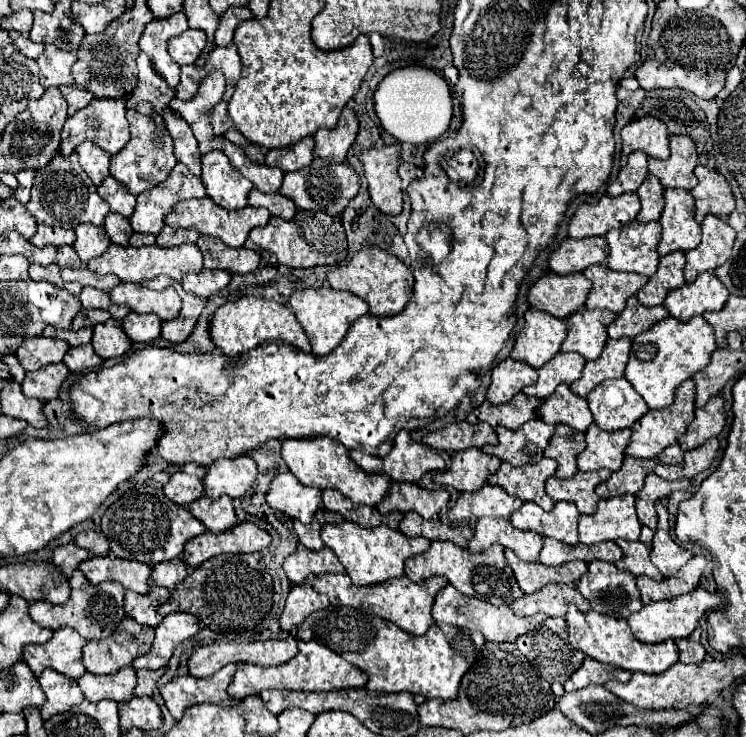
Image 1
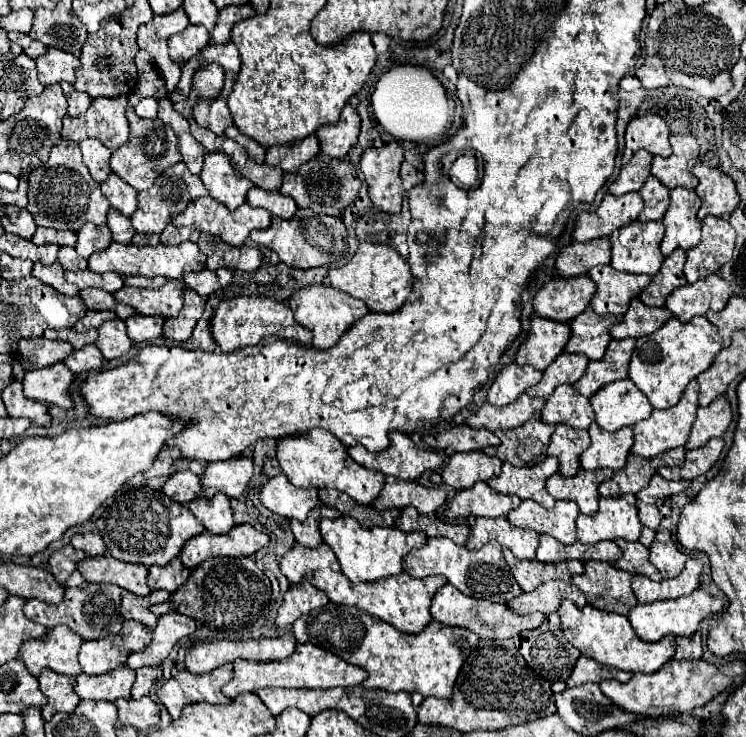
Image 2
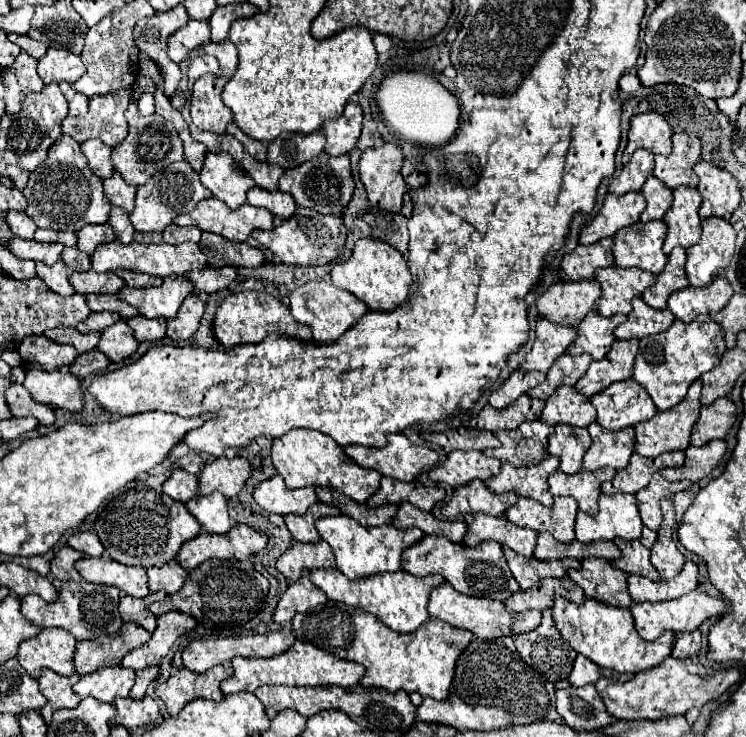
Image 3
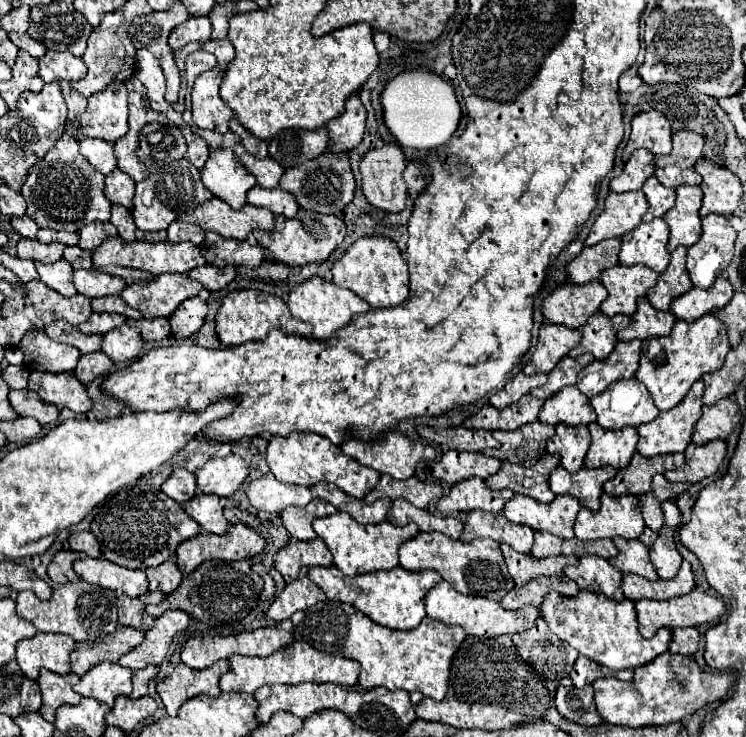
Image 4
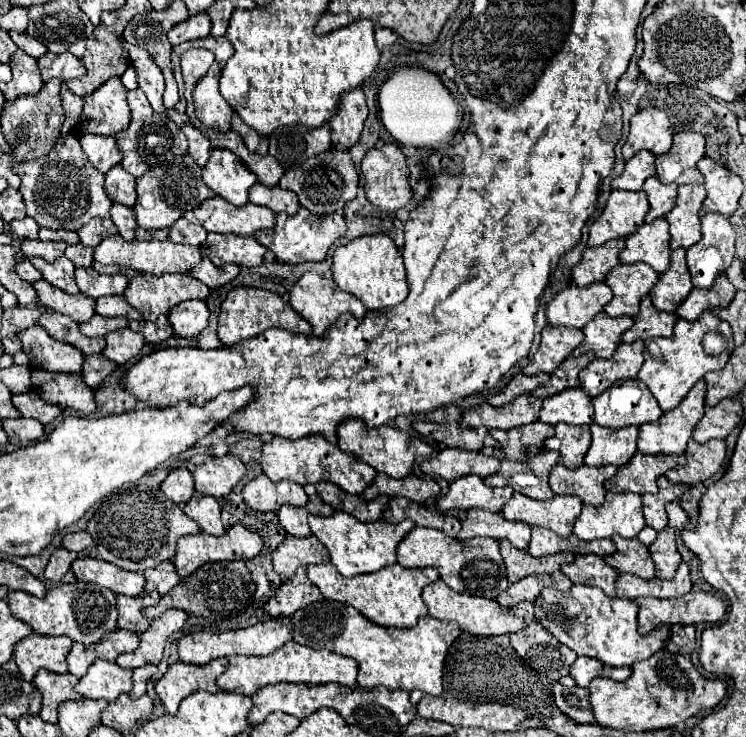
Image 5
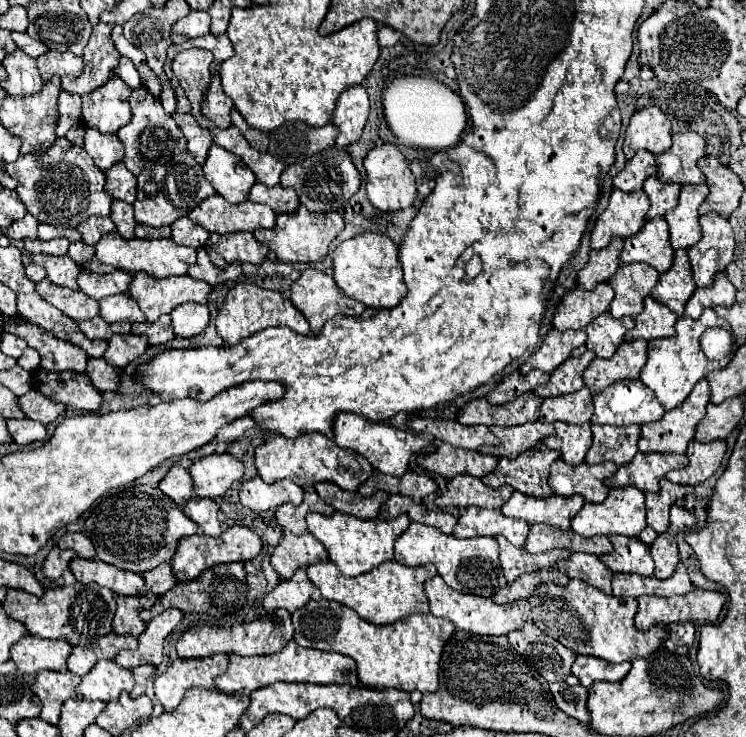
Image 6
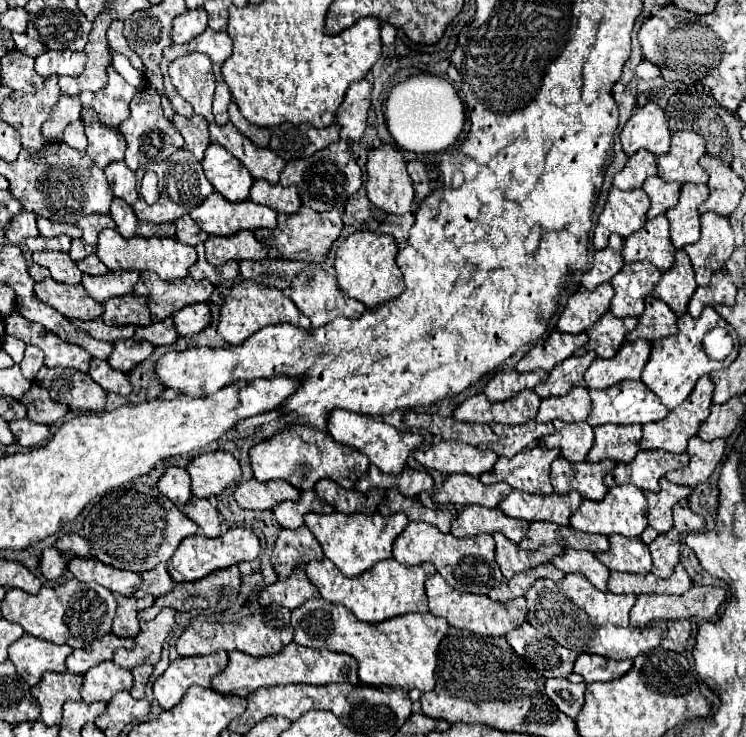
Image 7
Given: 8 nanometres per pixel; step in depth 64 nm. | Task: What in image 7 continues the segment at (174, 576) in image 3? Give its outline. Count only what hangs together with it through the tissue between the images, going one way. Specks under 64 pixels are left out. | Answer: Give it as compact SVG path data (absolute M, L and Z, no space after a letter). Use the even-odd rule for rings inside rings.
M158 564L154 570L148 570L148 572L142 572L142 588L152 594L154 598L156 596L162 596L162 594L168 594L172 588L174 588L174 580L168 576L168 570L166 570L166 564Z

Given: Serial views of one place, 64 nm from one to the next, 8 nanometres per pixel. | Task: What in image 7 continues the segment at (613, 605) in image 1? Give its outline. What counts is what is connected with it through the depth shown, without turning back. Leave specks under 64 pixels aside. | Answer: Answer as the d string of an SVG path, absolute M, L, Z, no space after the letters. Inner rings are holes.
M564 550L564 556L556 556L552 564L562 572L576 572L586 576L598 590L606 590L610 570L588 550Z

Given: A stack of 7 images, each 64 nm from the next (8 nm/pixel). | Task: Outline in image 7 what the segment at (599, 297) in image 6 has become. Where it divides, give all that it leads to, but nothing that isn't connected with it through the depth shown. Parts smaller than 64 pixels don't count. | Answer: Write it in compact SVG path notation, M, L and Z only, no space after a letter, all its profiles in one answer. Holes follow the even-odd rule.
M604 282L596 290L578 290L568 298L568 304L558 320L558 330L568 334L586 332L604 312L610 308L610 300L614 296L614 288Z

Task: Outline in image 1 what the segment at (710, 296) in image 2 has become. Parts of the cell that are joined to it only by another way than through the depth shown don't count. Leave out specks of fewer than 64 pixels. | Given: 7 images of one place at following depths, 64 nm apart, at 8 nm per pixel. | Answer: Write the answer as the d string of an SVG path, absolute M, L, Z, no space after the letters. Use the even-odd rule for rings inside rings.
M704 272L692 284L684 284L682 288L668 292L664 306L674 318L688 322L696 314L720 310L726 304L728 296L730 294L724 284L720 284L714 274Z

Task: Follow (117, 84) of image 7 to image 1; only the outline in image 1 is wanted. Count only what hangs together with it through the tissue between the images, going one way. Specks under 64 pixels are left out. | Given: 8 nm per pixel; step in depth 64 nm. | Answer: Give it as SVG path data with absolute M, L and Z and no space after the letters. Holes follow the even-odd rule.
M94 98L84 110L78 110L74 116L68 116L68 120L62 128L60 152L64 152L68 156L72 152L72 148L76 148L80 142L92 142L92 144L98 144L100 148L104 148L112 156L118 154L130 140L128 120L126 120L124 112L126 112L126 98L116 98L116 100Z

